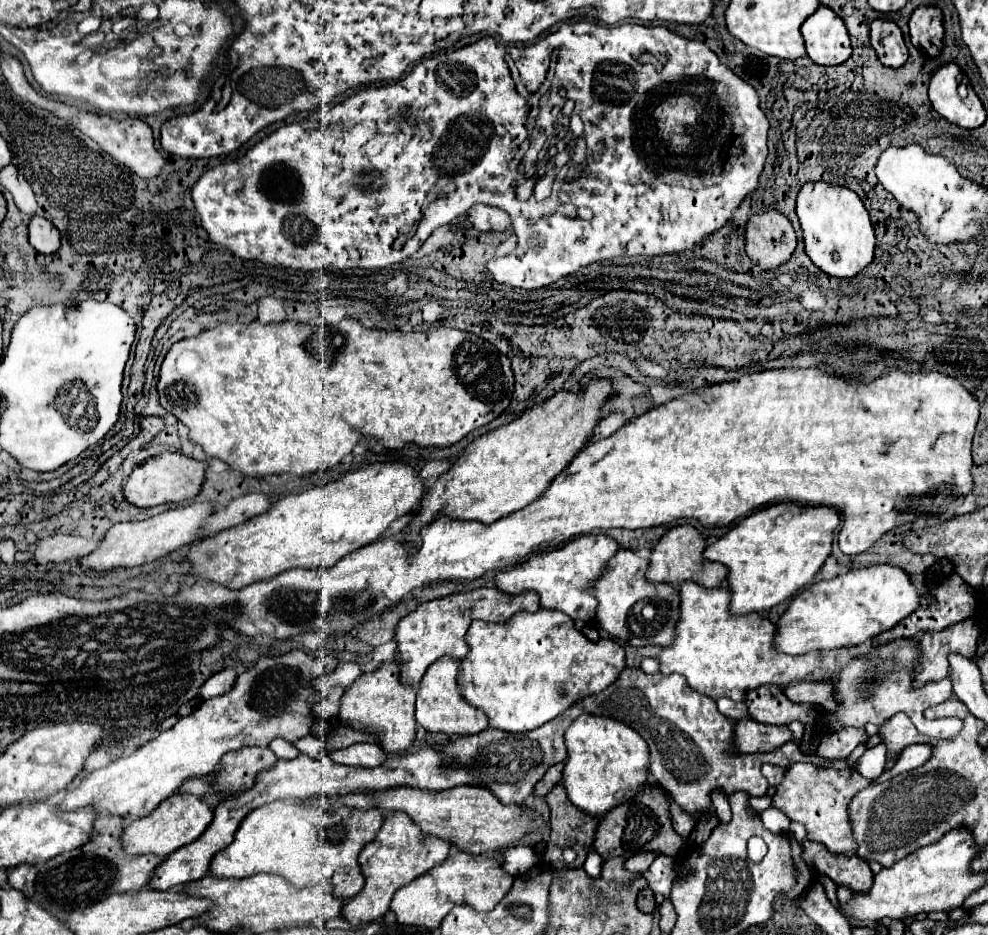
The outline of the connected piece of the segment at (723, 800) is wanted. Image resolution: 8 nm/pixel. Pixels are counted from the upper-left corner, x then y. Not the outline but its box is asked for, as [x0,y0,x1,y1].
[711,789,732,823]

